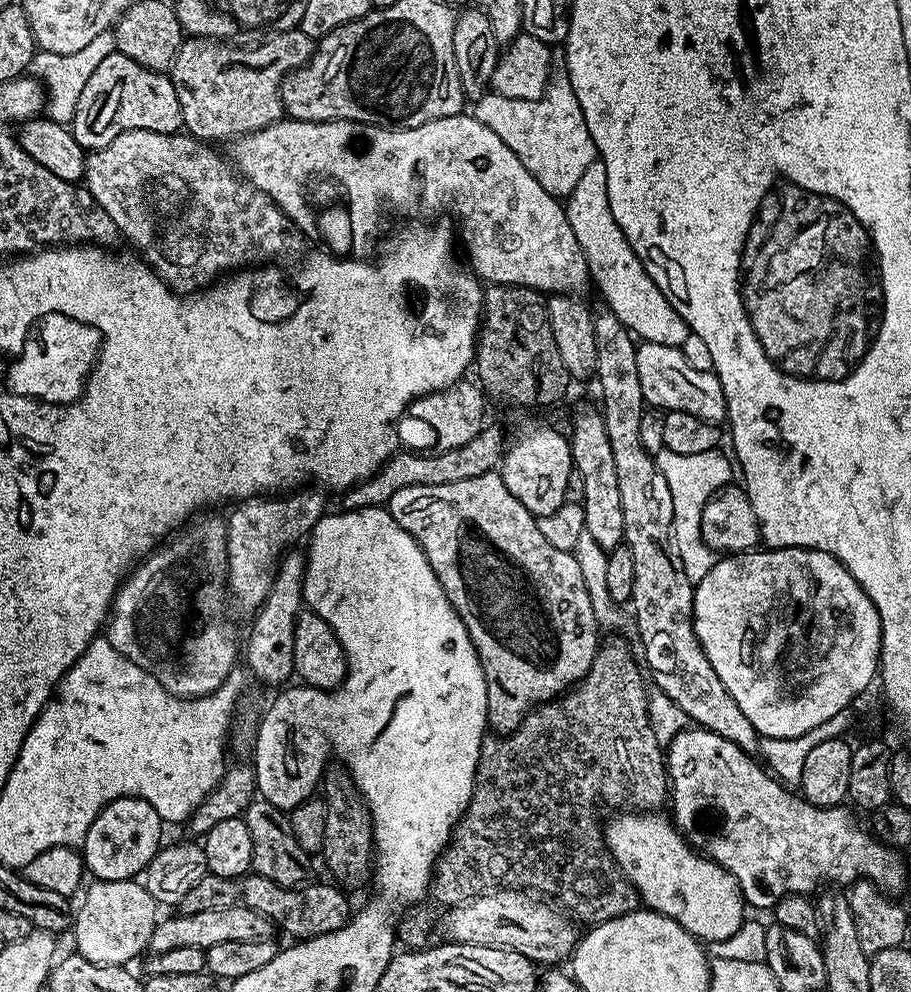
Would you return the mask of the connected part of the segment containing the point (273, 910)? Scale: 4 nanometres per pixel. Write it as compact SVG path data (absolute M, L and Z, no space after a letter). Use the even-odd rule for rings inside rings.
M249 874L242 880L242 903L244 907L262 914L277 929L280 928L297 941L313 940L324 934L330 934L347 924L350 919L348 900L335 883L312 884L305 883L299 888L278 886L278 882L270 882L270 878L262 878Z

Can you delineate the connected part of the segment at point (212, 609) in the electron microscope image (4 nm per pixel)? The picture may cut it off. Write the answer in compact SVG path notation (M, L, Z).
M208 514L193 515L179 531L169 535L162 546L149 552L129 571L117 587L106 624L106 639L118 654L130 658L134 666L142 666L146 674L158 678L170 694L185 698L208 696L218 690L230 670L237 667L242 652L241 641L236 641L236 628L228 617L229 601L226 599L228 525L223 515L204 515Z

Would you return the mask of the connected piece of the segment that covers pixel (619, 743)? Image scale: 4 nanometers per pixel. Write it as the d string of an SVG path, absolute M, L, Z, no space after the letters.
M608 642L601 643L596 657L594 658L594 662L590 666L590 670L588 671L588 675L583 676L581 678L580 683L569 688L567 692L564 693L563 696L557 696L555 700L549 700L547 704L538 704L535 708L532 709L531 712L528 713L527 716L524 717L522 723L516 727L515 730L509 732L507 734L496 734L493 735L491 738L485 739L484 745L480 748L480 761L478 762L478 766L476 767L476 788L472 792L472 800L468 803L468 809L464 812L463 816L460 817L460 823L456 825L456 831L452 834L452 839L448 841L448 847L444 849L443 852L440 854L439 860L436 861L436 870L432 877L432 882L430 885L430 892L431 895L434 897L437 896L438 899L441 900L444 904L453 904L453 906L459 905L461 902L467 902L472 899L473 896L483 893L485 890L492 890L495 889L497 886L507 886L509 889L512 890L520 890L527 886L529 889L532 888L541 888L544 892L556 892L560 888L560 884L572 884L572 912L571 915L575 917L577 921L581 925L584 923L584 926L591 926L594 924L601 924L602 922L606 922L610 918L618 918L619 916L624 916L627 912L635 912L638 908L638 897L636 894L636 889L632 887L632 884L626 877L620 873L619 868L616 867L615 863L609 862L607 859L600 860L596 864L596 855L599 852L603 853L605 851L606 845L604 843L604 838L602 835L602 820L600 824L600 807L604 808L616 808L612 810L620 810L625 807L624 804L627 800L632 800L631 807L635 809L637 812L651 812L653 810L660 810L663 806L665 807L666 801L669 799L670 796L670 781L668 778L668 770L666 767L666 752L665 749L660 744L658 738L655 737L654 730L652 729L652 724L648 719L648 701L650 697L649 689L644 689L644 678L646 682L646 676L642 673L641 665L636 665L636 660L632 657L632 652L630 649L627 648L624 644L608 644Z

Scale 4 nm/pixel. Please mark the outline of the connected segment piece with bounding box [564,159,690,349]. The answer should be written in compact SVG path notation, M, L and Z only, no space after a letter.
M599 159L590 164L565 201L565 212L578 244L583 248L588 273L598 284L606 306L620 322L641 341L683 349L689 336L688 323L670 306L653 279L646 274L641 260L622 234L621 227L610 212L609 192L606 190L606 166Z

